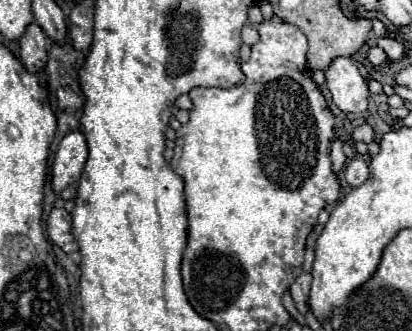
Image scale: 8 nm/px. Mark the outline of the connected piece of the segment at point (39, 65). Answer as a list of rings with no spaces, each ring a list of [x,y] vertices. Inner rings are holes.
[[[32,23],[28,25],[26,33],[20,37],[20,57],[22,57],[22,63],[24,67],[30,71],[30,73],[40,73],[44,71],[46,67],[46,61],[48,61],[48,39],[44,35],[44,31]]]

